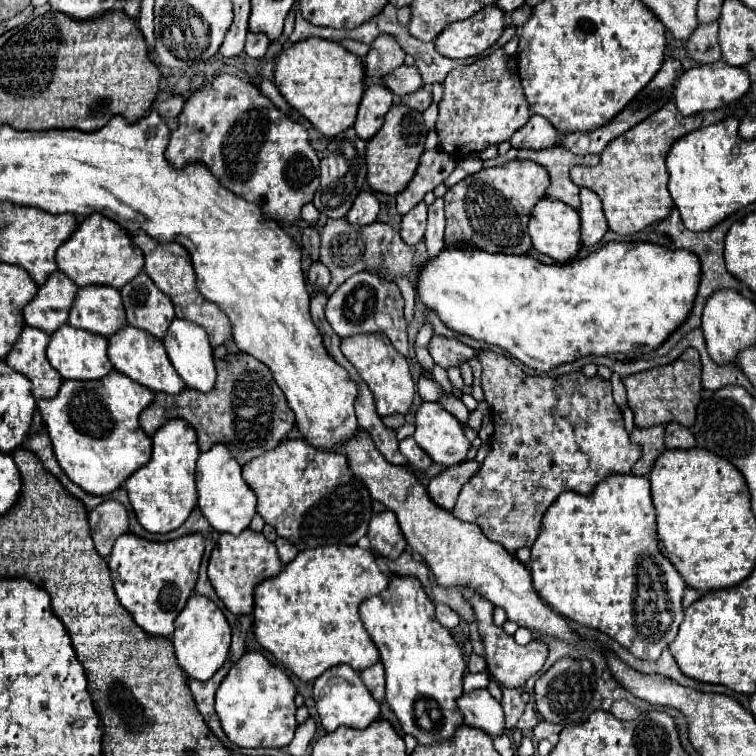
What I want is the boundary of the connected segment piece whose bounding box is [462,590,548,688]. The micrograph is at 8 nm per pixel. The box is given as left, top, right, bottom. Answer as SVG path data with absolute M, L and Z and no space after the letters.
M464 590L462 592L464 598L472 604L474 612L476 612L476 618L478 618L478 630L482 634L482 642L484 642L484 648L486 648L486 660L488 660L488 672L496 678L496 682L502 686L502 688L524 688L526 680L530 676L534 676L536 672L540 672L546 656L548 656L548 648L546 644L542 644L540 640L532 640L530 644L526 646L520 646L516 644L514 636L508 636L500 626L494 626L492 624L492 610L494 606L484 600L482 596L474 594L472 590Z

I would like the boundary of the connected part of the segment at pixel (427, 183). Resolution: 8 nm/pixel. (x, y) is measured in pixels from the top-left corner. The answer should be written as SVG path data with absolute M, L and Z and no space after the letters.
M440 148L424 152L420 156L420 164L416 168L414 178L396 198L398 212L406 214L410 208L414 208L424 198L424 194L434 190L438 184L442 184L452 174L454 168L456 168L456 162Z

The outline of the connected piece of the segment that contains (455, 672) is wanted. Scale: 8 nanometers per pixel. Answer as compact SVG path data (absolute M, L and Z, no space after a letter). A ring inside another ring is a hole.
M394 574L390 580L388 588L380 596L372 596L362 600L360 604L360 618L372 636L376 648L380 650L380 662L386 668L386 702L394 710L396 718L402 724L402 730L406 734L412 734L420 744L430 744L430 742L440 742L444 738L450 738L454 730L462 724L462 714L458 712L456 698L462 696L462 676L466 670L462 650L454 642L452 634L448 628L444 628L434 614L434 604L424 592L422 584L414 576L402 576ZM420 698L434 700L438 708L428 708L426 716L416 720L414 716L414 702Z

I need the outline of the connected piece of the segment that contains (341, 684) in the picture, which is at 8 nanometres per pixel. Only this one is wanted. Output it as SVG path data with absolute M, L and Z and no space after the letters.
M338 664L334 668L328 668L320 678L314 680L314 700L320 722L326 732L334 732L340 726L366 728L380 716L380 704L362 684L358 672L352 670L348 664Z

